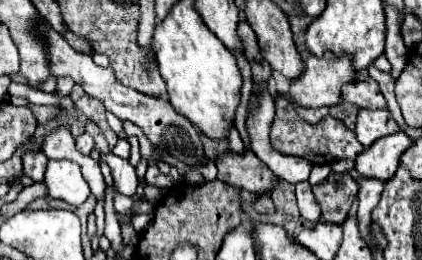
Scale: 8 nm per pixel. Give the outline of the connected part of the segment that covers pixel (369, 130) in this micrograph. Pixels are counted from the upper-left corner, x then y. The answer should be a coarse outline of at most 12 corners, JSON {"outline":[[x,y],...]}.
{"outline":[[360,109],[356,137],[364,147],[400,127],[388,109]]}

